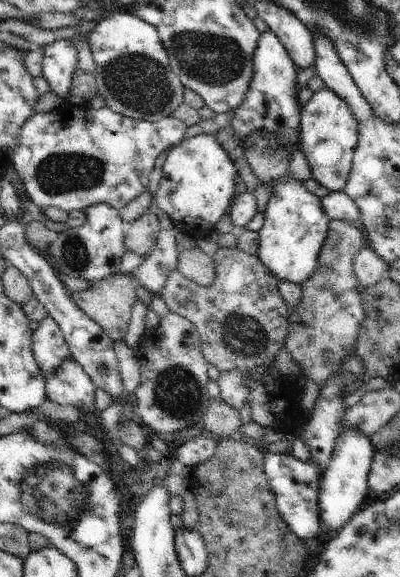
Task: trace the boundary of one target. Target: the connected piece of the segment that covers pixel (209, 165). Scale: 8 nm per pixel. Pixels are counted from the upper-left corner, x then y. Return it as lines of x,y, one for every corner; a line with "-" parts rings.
198,135
180,142
168,154
162,166
159,189
154,202
160,211
166,212
177,232
196,239
215,236
215,224
228,212
235,195
235,176
238,172
227,152
212,135

